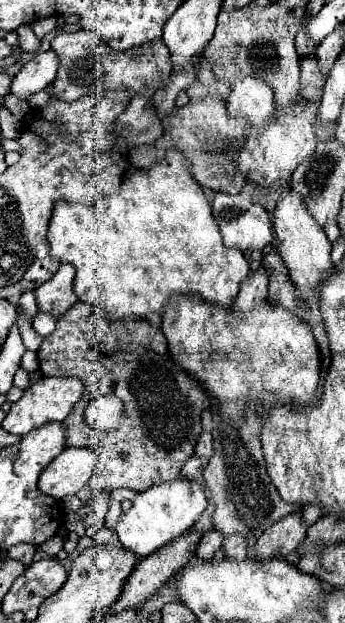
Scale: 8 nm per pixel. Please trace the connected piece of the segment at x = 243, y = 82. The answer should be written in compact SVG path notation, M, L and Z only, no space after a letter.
M243 77L233 83L231 95L227 99L227 111L229 115L241 115L249 123L255 123L255 119L273 119L275 113L275 101L271 87L253 77Z

